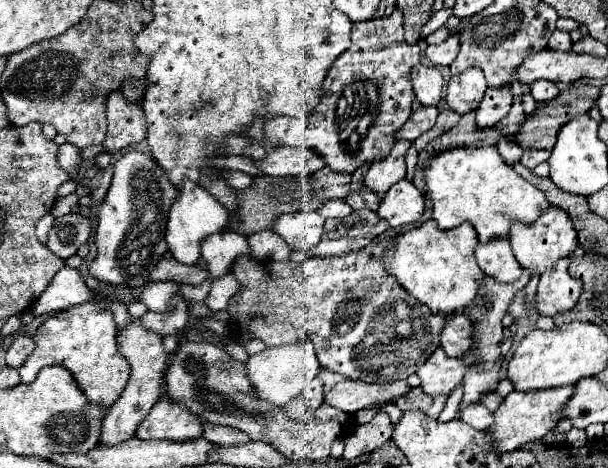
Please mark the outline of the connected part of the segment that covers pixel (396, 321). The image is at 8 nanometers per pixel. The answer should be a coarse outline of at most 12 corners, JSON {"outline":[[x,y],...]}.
{"outline":[[391,240],[345,256],[237,256],[227,306],[265,346],[395,382],[445,318],[387,276]]}

